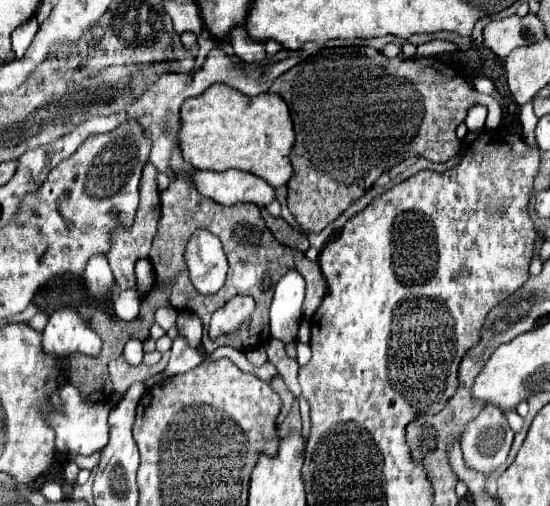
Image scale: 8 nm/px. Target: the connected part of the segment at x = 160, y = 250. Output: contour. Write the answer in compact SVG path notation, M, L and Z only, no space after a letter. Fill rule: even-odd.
M177 173L175 179L169 181L169 187L165 191L161 191L161 219L159 219L159 231L155 237L155 247L153 247L153 267L157 273L157 279L173 279L173 293L171 293L171 305L175 309L189 309L195 311L201 321L203 321L203 351L211 353L221 345L233 345L237 341L237 335L241 331L247 331L247 345L235 345L235 347L243 347L251 349L255 345L265 343L271 335L269 335L269 305L273 299L273 289L275 283L279 281L279 277L295 267L299 273L303 273L305 281L307 281L307 293L305 293L305 303L303 303L303 315L311 317L317 307L321 305L321 299L325 295L325 279L321 275L321 269L317 263L311 263L305 259L305 255L297 249L291 249L287 245L281 245L271 231L267 229L265 221L261 219L259 207L253 203L235 203L231 207L225 207L209 197L203 197L201 193L195 191L193 187L195 183L191 181L189 173ZM199 229L207 229L213 235L217 235L223 243L225 255L229 259L229 275L225 281L225 287L215 293L215 295L201 295L189 279L189 271L187 271L187 263L185 263L185 249L187 243L191 239L191 235ZM235 295L251 295L257 301L257 309L255 315L251 319L251 325L245 323L237 333L227 335L225 339L219 341L211 341L207 337L207 329L209 329L209 319L213 315L213 311L217 311L219 307L223 307L231 297ZM251 327L251 329L249 329Z

